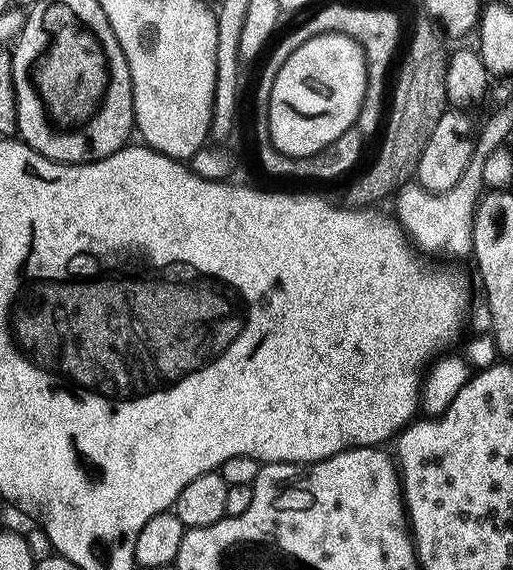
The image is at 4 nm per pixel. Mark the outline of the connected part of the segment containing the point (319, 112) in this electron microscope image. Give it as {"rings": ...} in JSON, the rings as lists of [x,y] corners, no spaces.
{"rings":[[[345,32],[320,34],[293,51],[272,82],[268,126],[271,127],[271,140],[276,150],[285,156],[311,156],[324,151],[329,144],[334,144],[336,138],[344,134],[344,130],[355,127],[359,123],[362,103],[366,97],[367,59],[358,41]]]}

